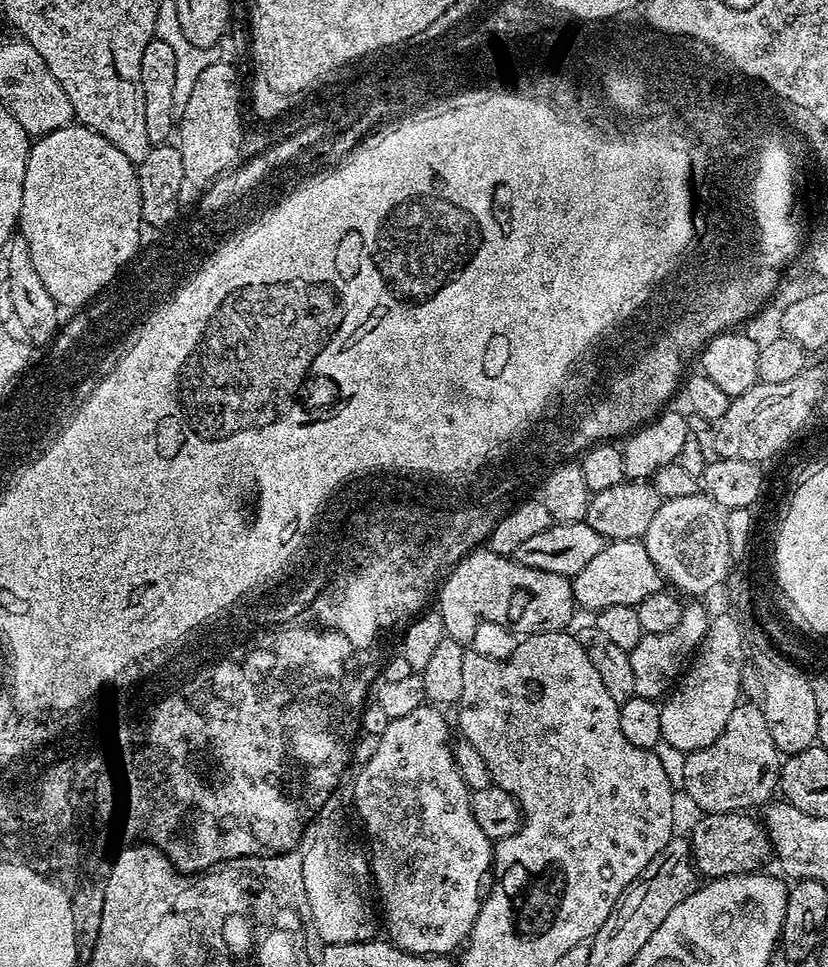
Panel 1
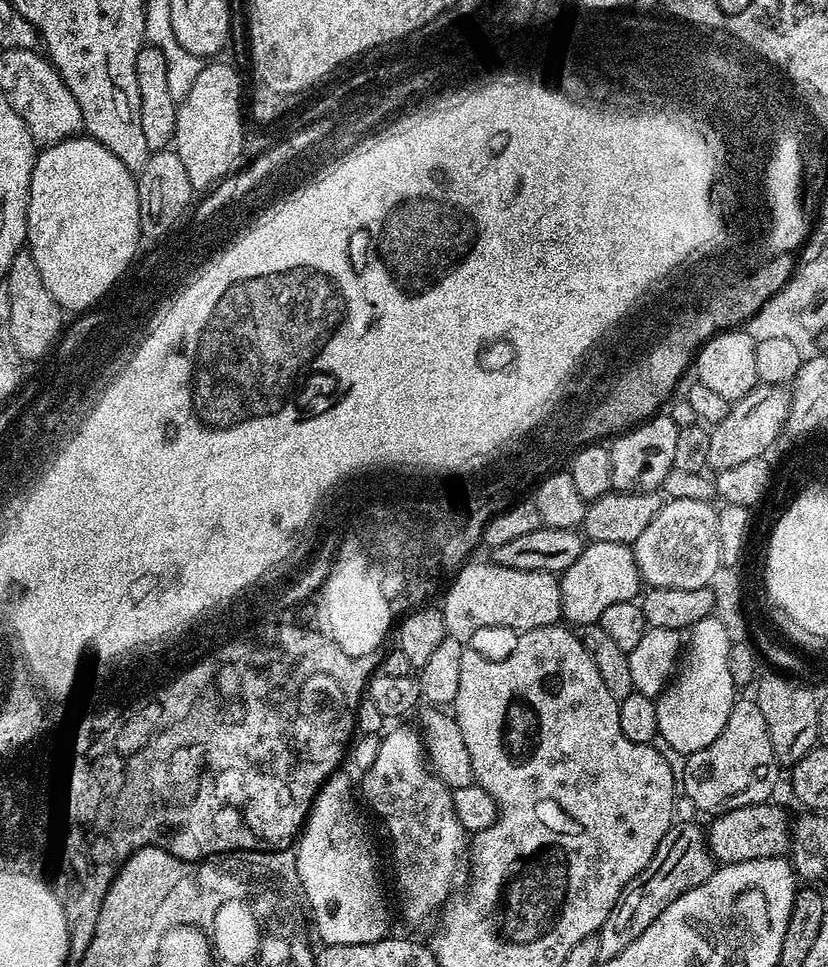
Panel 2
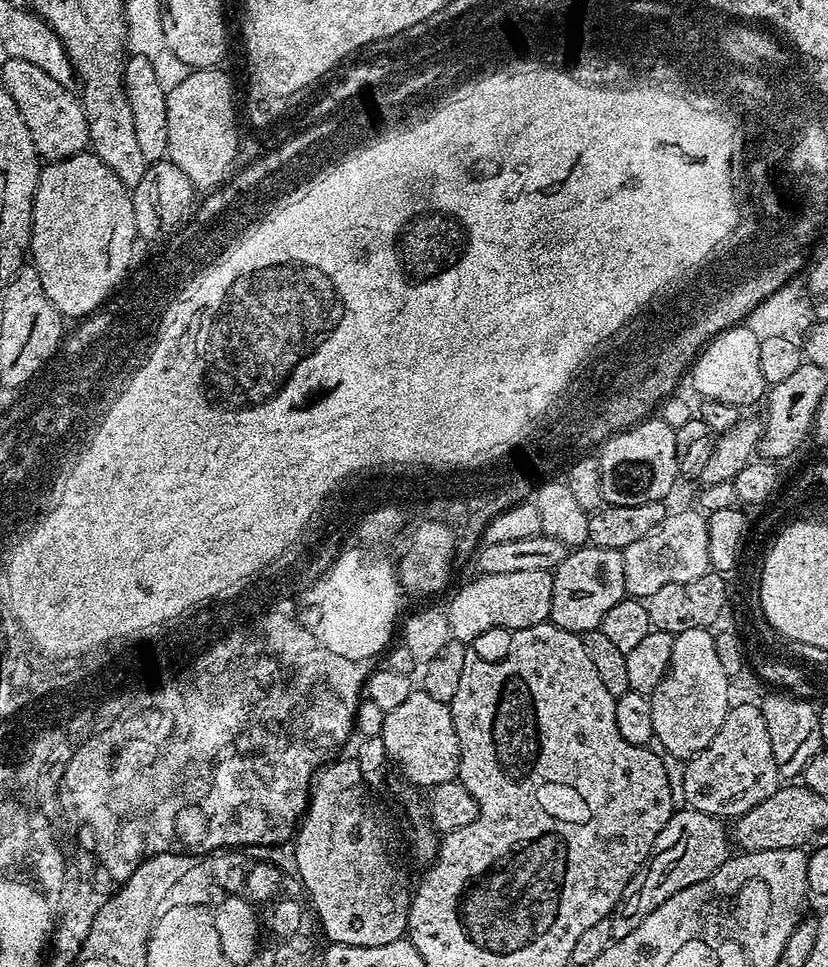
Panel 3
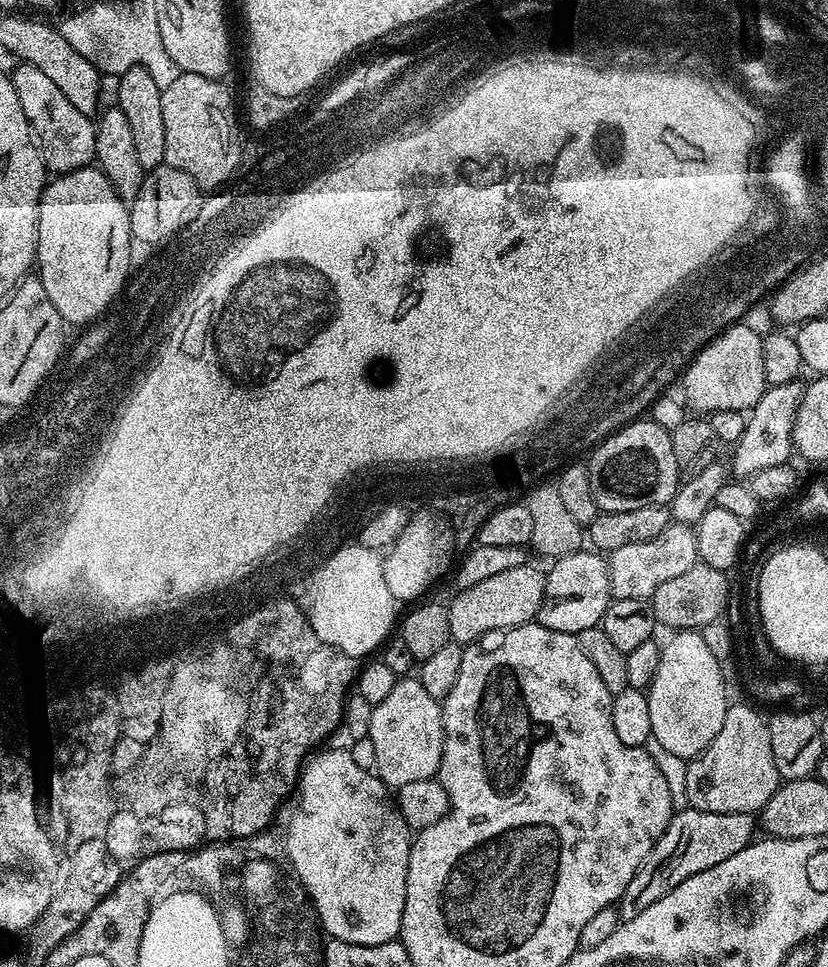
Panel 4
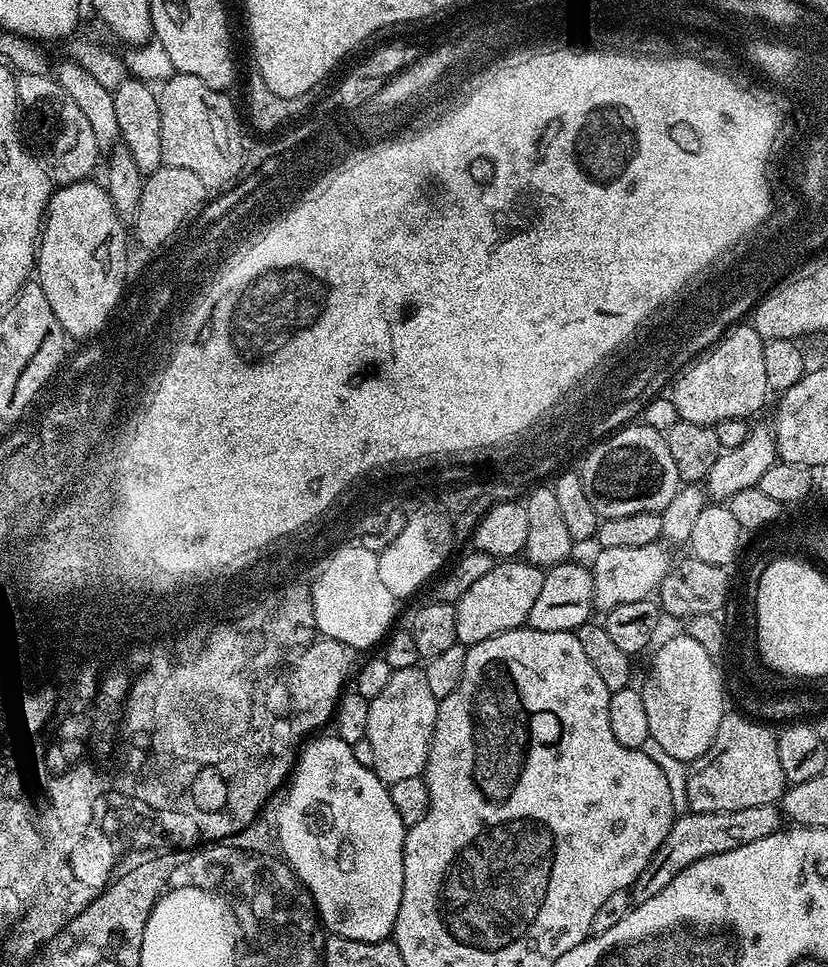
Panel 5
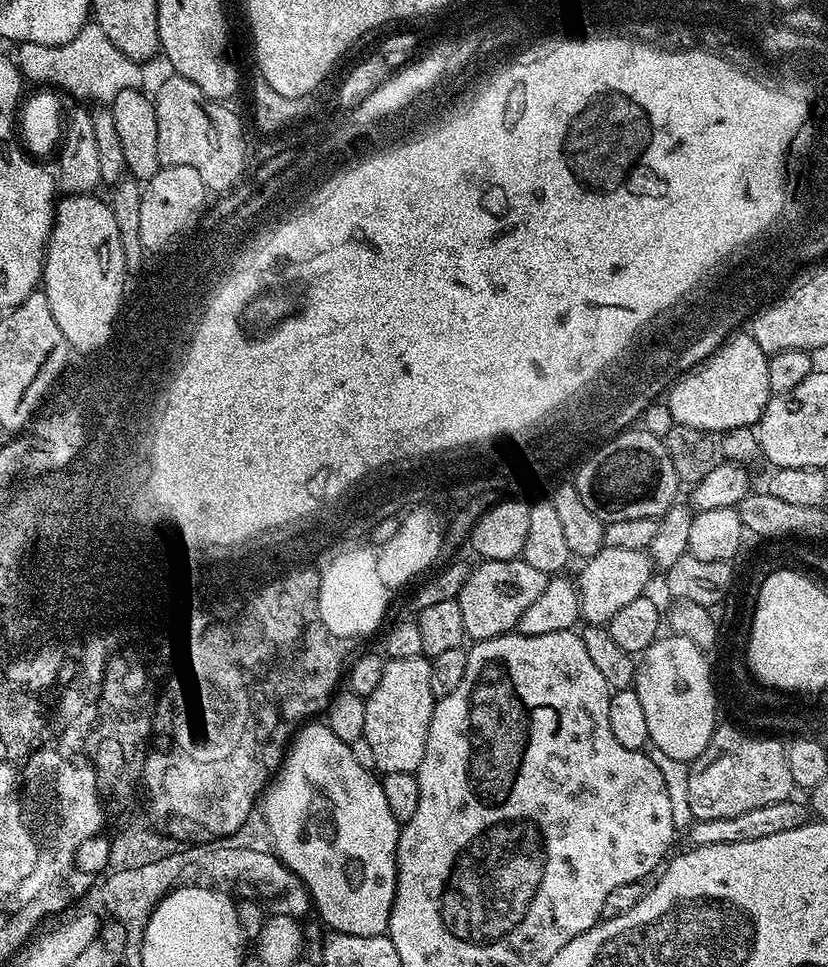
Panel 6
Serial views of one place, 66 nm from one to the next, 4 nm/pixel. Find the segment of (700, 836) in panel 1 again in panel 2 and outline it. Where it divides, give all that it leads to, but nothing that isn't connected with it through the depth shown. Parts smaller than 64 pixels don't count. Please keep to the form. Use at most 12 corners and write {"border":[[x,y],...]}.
{"border":[[776,802],[707,825],[721,865],[784,856],[790,819]]}

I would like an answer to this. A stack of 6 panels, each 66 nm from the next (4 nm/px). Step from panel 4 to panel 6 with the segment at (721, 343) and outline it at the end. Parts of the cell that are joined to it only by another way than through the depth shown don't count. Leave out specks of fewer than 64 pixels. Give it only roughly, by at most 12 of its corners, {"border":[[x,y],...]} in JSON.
{"border":[[747,331],[667,389],[677,424],[760,422],[769,353]]}

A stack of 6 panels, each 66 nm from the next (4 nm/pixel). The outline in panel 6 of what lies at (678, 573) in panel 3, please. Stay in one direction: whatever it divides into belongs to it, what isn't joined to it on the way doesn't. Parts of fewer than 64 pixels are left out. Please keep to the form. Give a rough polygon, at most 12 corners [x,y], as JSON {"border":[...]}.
{"border":[[603,547],[576,578],[581,617],[604,626],[647,591],[644,552]]}

